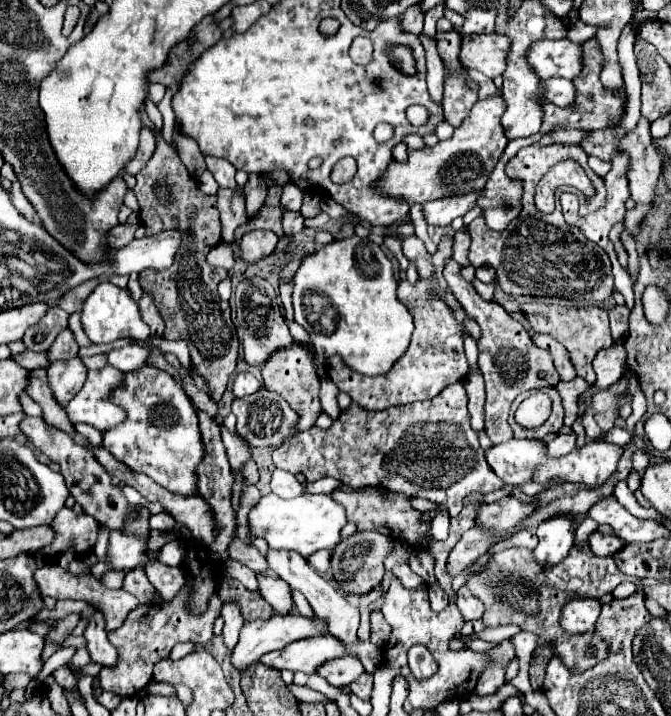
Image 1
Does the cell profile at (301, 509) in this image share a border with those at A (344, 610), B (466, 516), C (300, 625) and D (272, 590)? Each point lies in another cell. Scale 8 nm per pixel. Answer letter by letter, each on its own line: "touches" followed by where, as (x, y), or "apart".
A: touches (289, 550)
B: touches (341, 505)
C: apart
D: apart

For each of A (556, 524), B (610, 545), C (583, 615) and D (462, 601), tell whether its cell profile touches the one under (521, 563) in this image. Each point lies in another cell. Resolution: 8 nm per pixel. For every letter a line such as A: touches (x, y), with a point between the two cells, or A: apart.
A: touches (548, 565)
B: touches (596, 554)
C: touches (561, 614)
D: touches (478, 598)

